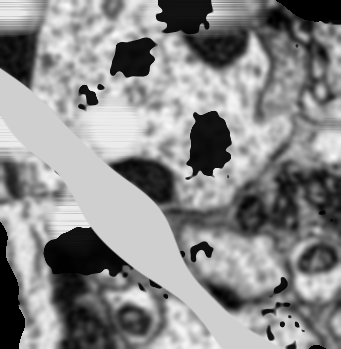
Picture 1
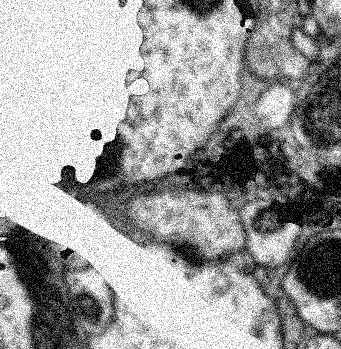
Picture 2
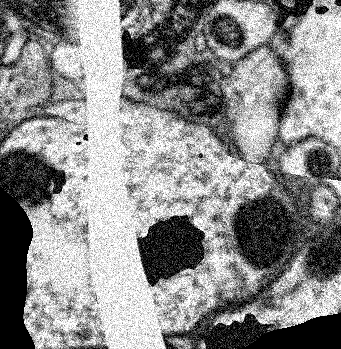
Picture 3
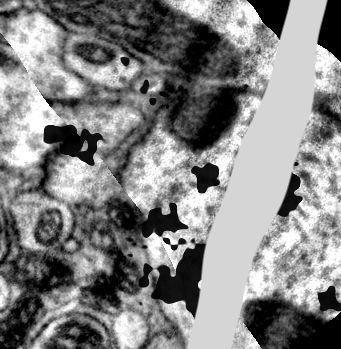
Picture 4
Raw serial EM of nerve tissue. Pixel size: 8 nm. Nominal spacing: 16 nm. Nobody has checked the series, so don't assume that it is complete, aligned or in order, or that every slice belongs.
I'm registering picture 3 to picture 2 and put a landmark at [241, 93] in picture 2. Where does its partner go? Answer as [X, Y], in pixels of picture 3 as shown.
[70, 97]

